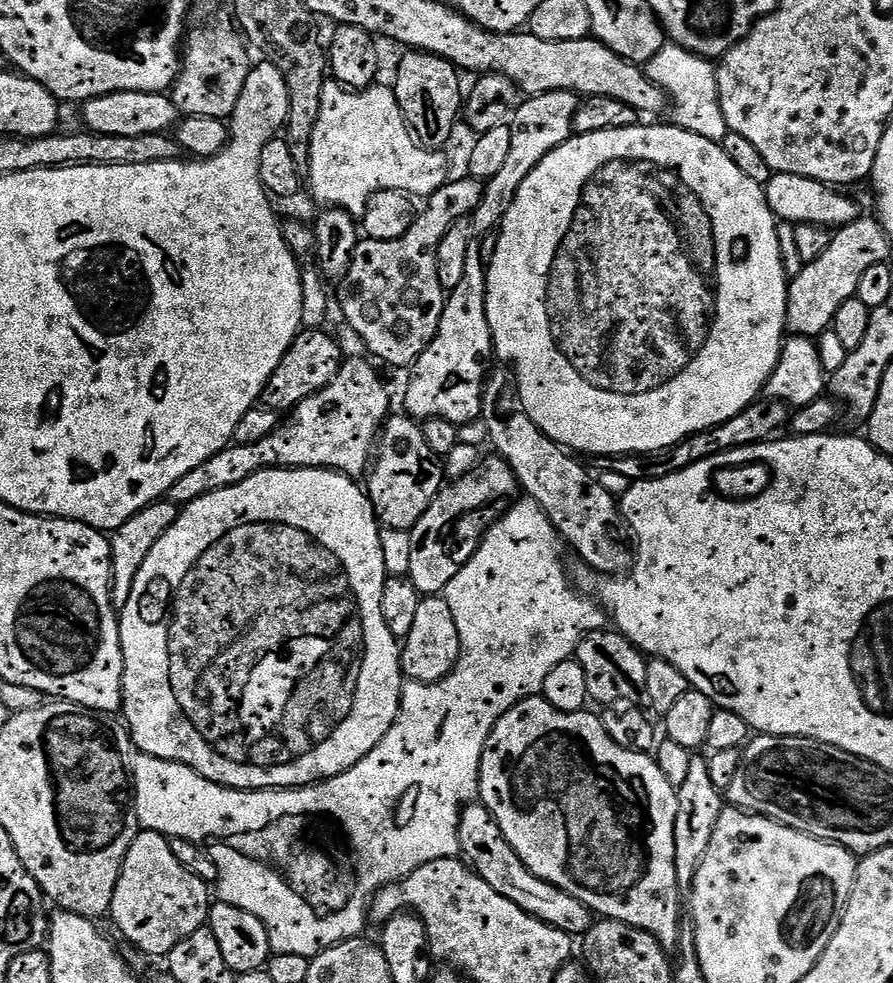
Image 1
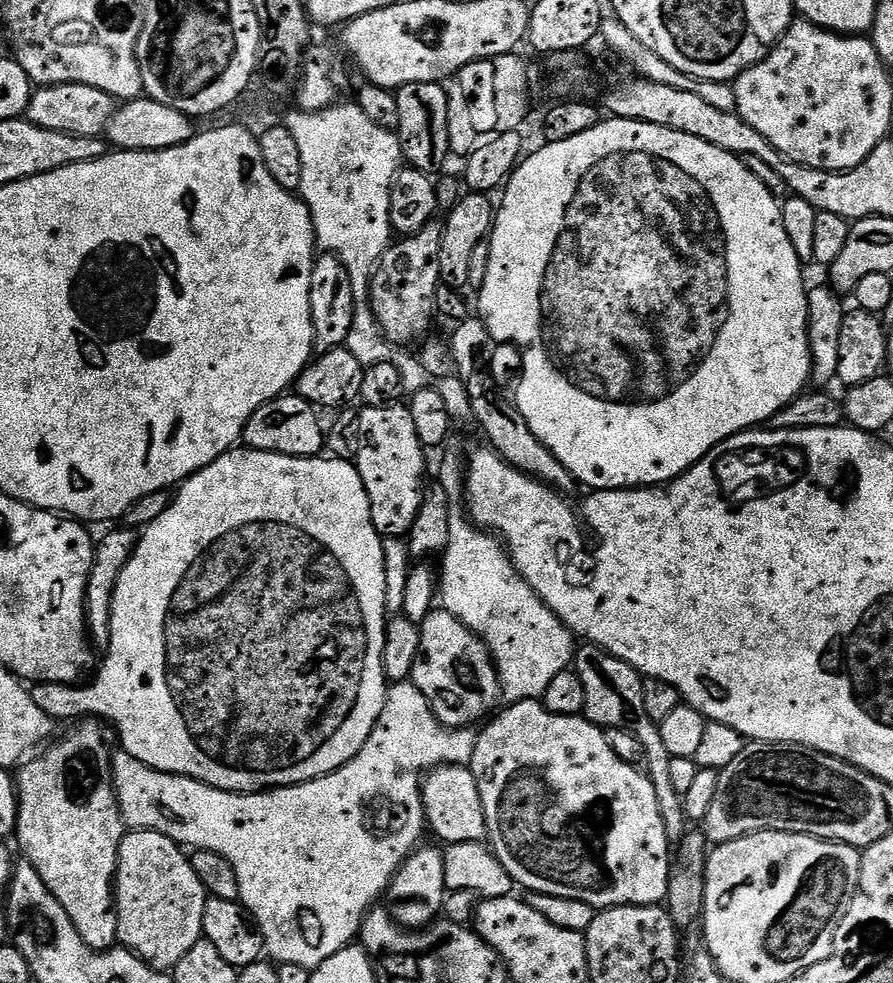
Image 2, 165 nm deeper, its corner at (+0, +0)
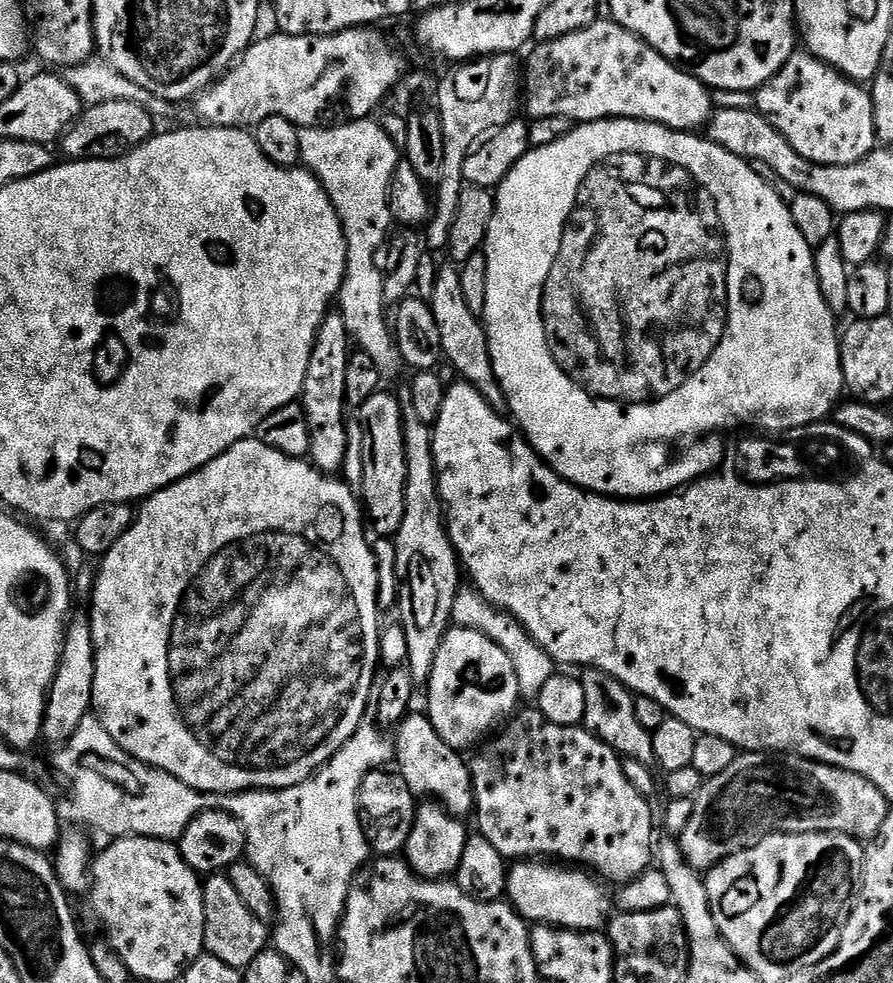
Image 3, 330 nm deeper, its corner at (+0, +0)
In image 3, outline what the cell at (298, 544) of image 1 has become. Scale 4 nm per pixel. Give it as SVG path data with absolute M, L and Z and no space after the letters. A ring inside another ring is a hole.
M249 438L230 446L214 462L202 466L194 474L158 490L152 496L147 497L139 505L135 513L130 530L114 542L107 554L99 561L100 573L96 576L96 589L92 592L92 629L94 630L94 650L96 651L96 673L94 674L94 698L92 706L95 716L100 719L100 725L107 730L110 738L122 746L136 760L144 764L149 764L151 768L162 770L182 782L186 786L197 788L199 792L215 792L217 794L239 794L249 790L275 790L278 788L292 788L295 784L300 784L304 780L310 779L322 765L328 763L328 759L358 730L358 726L366 719L367 710L370 708L370 701L374 696L374 685L377 683L376 668L380 664L380 604L376 599L380 596L380 568L376 565L376 556L372 553L372 548L368 545L369 533L366 531L366 516L362 511L361 501L352 492L343 479L333 478L331 475L319 472L312 467L307 459L296 459L286 453L279 452L278 449L271 448L257 438Z

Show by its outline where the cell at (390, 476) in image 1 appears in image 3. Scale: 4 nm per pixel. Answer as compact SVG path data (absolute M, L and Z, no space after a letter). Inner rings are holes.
M387 390L374 394L358 410L358 419L362 426L362 462L364 463L364 482L362 485L362 504L366 509L366 520L371 531L380 536L395 537L402 526L402 514L406 514L406 446L404 445L404 415L400 401Z

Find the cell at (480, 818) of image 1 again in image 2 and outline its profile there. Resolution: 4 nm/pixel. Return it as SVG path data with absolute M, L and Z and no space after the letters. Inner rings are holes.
M444 764L431 769L422 780L424 818L430 832L445 845L481 843L487 837L488 823L482 806L482 794L474 782L471 767L463 764Z

